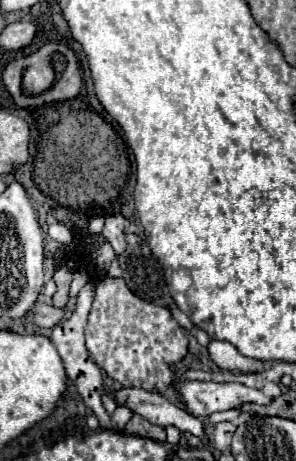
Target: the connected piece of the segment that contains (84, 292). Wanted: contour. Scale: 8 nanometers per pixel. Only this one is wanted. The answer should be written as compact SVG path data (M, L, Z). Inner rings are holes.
M94 280L88 282L88 286L84 286L78 294L78 302L76 302L76 308L72 312L70 318L62 320L58 326L54 326L52 330L52 342L64 362L64 368L66 368L66 374L68 378L76 384L78 392L82 394L82 400L84 404L96 414L98 422L100 422L100 430L110 430L112 428L112 420L108 416L108 412L104 410L102 402L100 402L100 394L102 394L102 372L100 368L92 362L92 358L88 356L88 350L84 346L84 328L86 328L86 318L88 318L88 312L90 312L90 306L92 306L92 300L94 300L94 292L96 292L96 284Z

